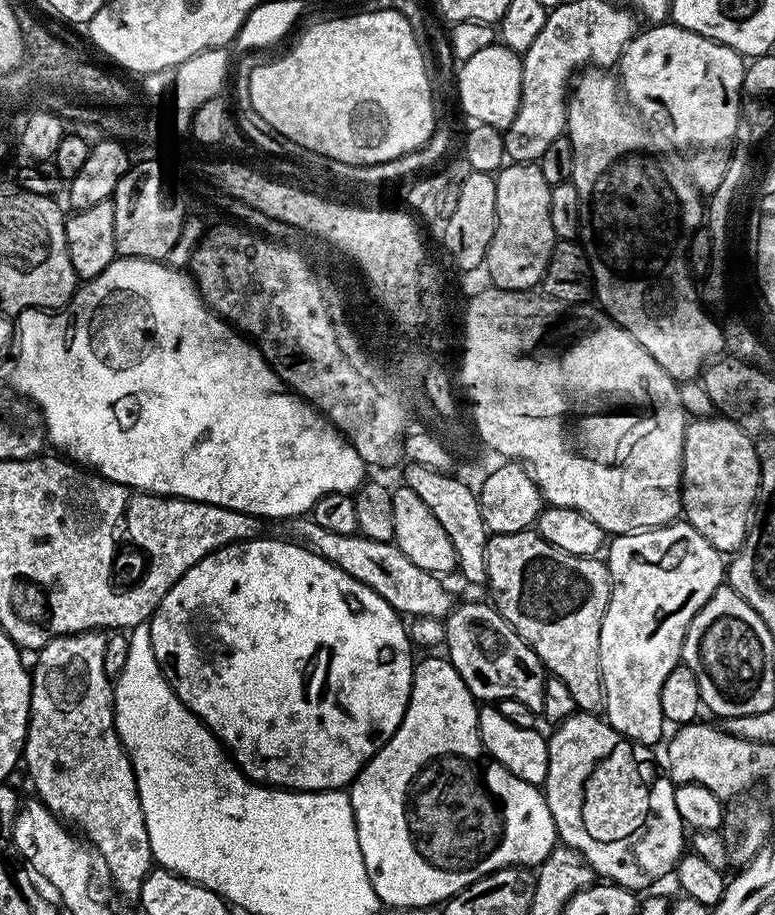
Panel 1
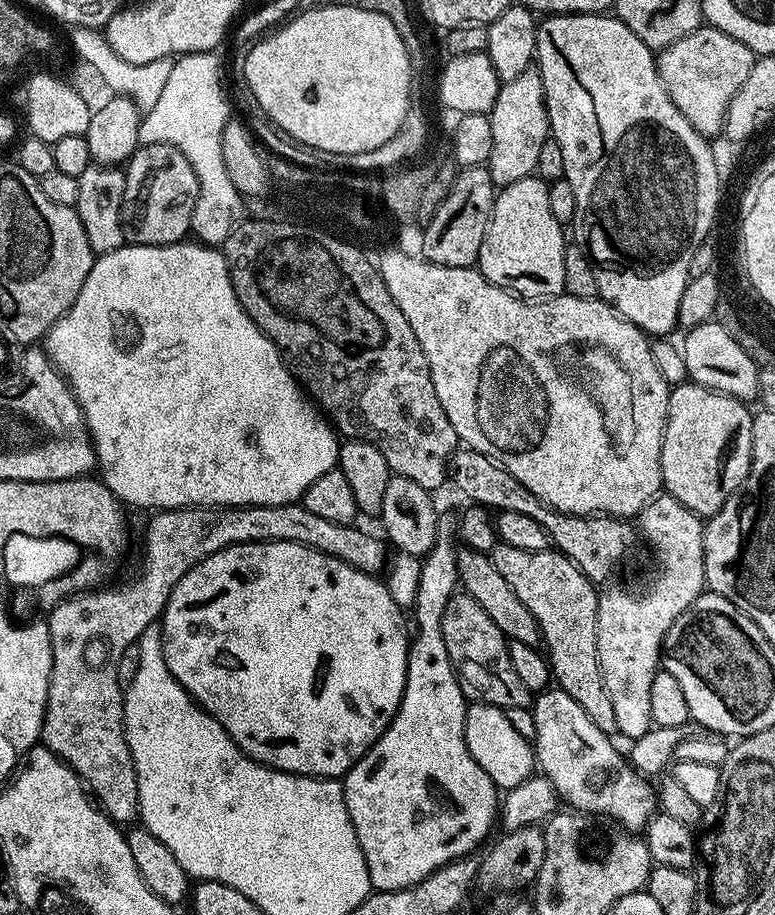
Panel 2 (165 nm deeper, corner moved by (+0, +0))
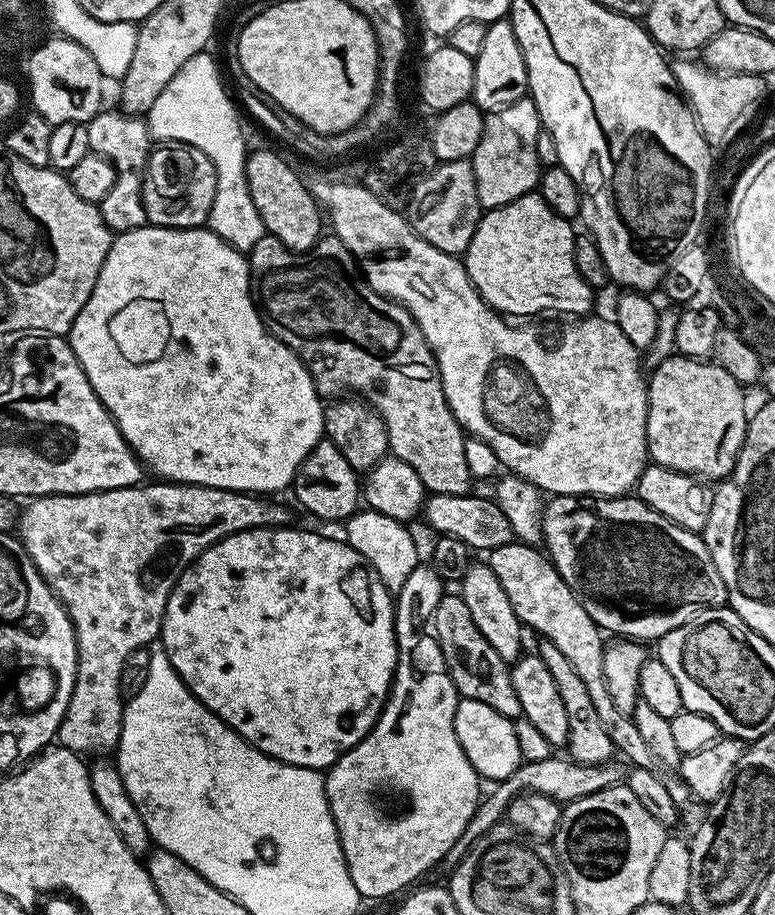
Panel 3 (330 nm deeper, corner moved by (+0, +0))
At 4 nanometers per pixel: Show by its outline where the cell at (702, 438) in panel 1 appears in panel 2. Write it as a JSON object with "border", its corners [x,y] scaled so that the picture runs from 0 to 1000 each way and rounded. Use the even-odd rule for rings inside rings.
{"border":[[[884,417],[874,420],[862,430],[862,458],[857,460],[857,478],[852,493],[852,522],[861,541],[875,544],[895,563],[917,566],[941,541],[959,533],[960,525],[970,508],[970,457],[966,443],[948,437],[920,424]]]}

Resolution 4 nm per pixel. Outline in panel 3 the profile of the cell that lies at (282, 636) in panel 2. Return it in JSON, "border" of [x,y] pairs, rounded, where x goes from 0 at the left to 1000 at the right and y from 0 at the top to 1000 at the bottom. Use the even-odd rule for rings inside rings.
{"border":[[[377,576],[324,577],[271,596],[222,642],[212,668],[209,710],[217,716],[234,745],[248,755],[249,761],[266,770],[288,791],[298,793],[314,809],[366,835],[422,842],[443,822],[450,822],[458,813],[475,805],[501,766],[514,725],[508,651],[485,631],[467,605],[462,605],[462,601],[457,601],[443,589],[427,590],[423,586],[391,581],[387,577]]]}

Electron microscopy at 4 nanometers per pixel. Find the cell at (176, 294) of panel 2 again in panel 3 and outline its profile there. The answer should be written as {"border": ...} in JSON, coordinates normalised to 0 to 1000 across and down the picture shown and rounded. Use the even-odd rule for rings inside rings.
{"border":[[[187,247],[178,251],[168,251],[166,254],[154,255],[146,261],[145,271],[137,278],[137,286],[132,291],[132,295],[124,305],[121,317],[116,321],[116,326],[111,330],[111,334],[106,334],[106,339],[101,343],[101,348],[95,348],[95,356],[90,364],[90,375],[95,387],[101,391],[101,396],[106,400],[106,404],[111,409],[111,413],[116,417],[116,422],[126,431],[126,435],[133,439],[134,446],[145,455],[145,459],[152,466],[152,470],[157,474],[157,479],[165,486],[170,489],[170,495],[181,502],[182,508],[192,517],[196,516],[197,521],[205,522],[212,527],[225,529],[254,529],[255,531],[266,531],[267,533],[285,533],[286,536],[302,536],[303,538],[323,538],[326,540],[359,540],[366,532],[375,530],[382,522],[383,514],[390,509],[390,505],[400,496],[400,492],[405,492],[405,487],[410,487],[410,483],[419,480],[418,475],[418,448],[419,438],[408,430],[408,423],[403,416],[403,411],[395,404],[392,397],[383,391],[374,381],[356,367],[346,362],[341,354],[341,346],[335,344],[334,337],[325,326],[325,307],[320,305],[320,285],[316,277],[302,273],[286,260],[281,260],[281,256],[276,256],[267,248],[261,249],[204,249],[200,247]]]}

